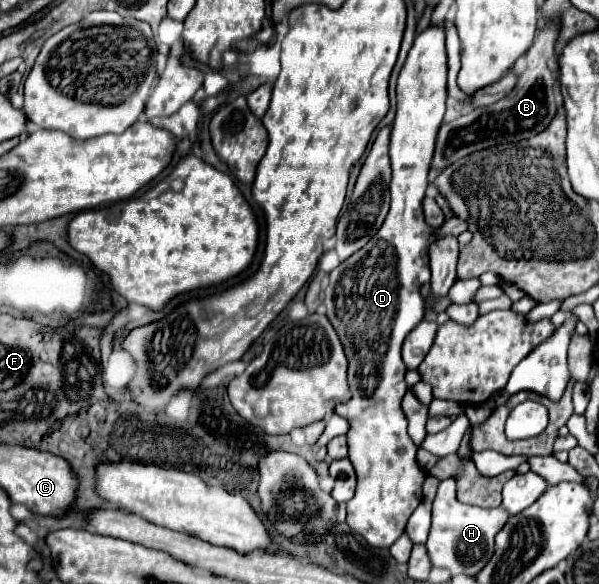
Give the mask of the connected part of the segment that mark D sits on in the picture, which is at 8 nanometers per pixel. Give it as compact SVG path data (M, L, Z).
M428 25L424 31L420 31L414 39L412 49L408 51L406 63L398 75L396 85L396 117L392 123L390 133L390 167L392 167L392 179L390 179L390 211L376 233L372 241L360 253L354 253L348 257L348 261L342 261L332 273L330 283L324 291L324 305L326 315L330 323L334 325L346 357L348 357L348 383L352 391L352 399L348 403L342 403L336 407L336 413L344 417L350 423L350 429L346 433L348 441L348 459L354 465L354 471L358 475L356 495L348 501L348 519L346 523L360 533L370 545L374 547L390 547L406 529L406 523L414 509L422 501L422 483L426 479L426 471L416 461L416 445L406 433L406 415L402 411L402 397L406 393L406 365L402 361L402 343L406 335L424 319L426 301L420 293L420 287L430 283L430 259L428 259L428 245L434 227L430 227L424 221L422 213L422 199L426 195L428 187L428 171L430 161L436 145L436 133L440 129L444 109L446 109L446 77L448 77L448 65L446 65L446 35L444 25Z

